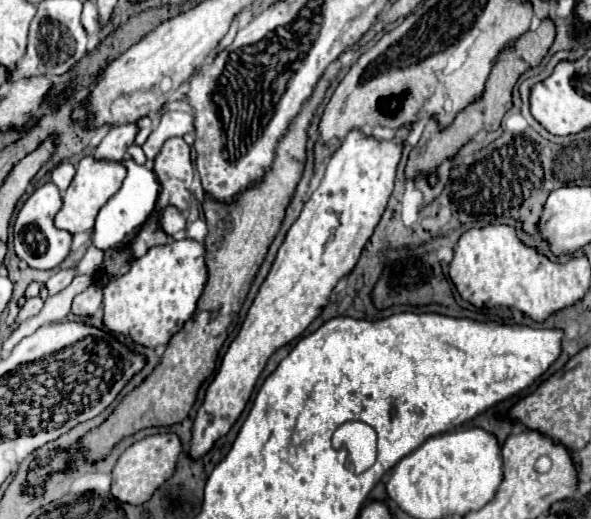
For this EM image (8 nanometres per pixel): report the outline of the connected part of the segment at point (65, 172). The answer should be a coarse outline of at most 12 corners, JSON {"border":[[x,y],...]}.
{"border":[[62,162],[52,170],[52,182],[64,194],[76,168]]}

